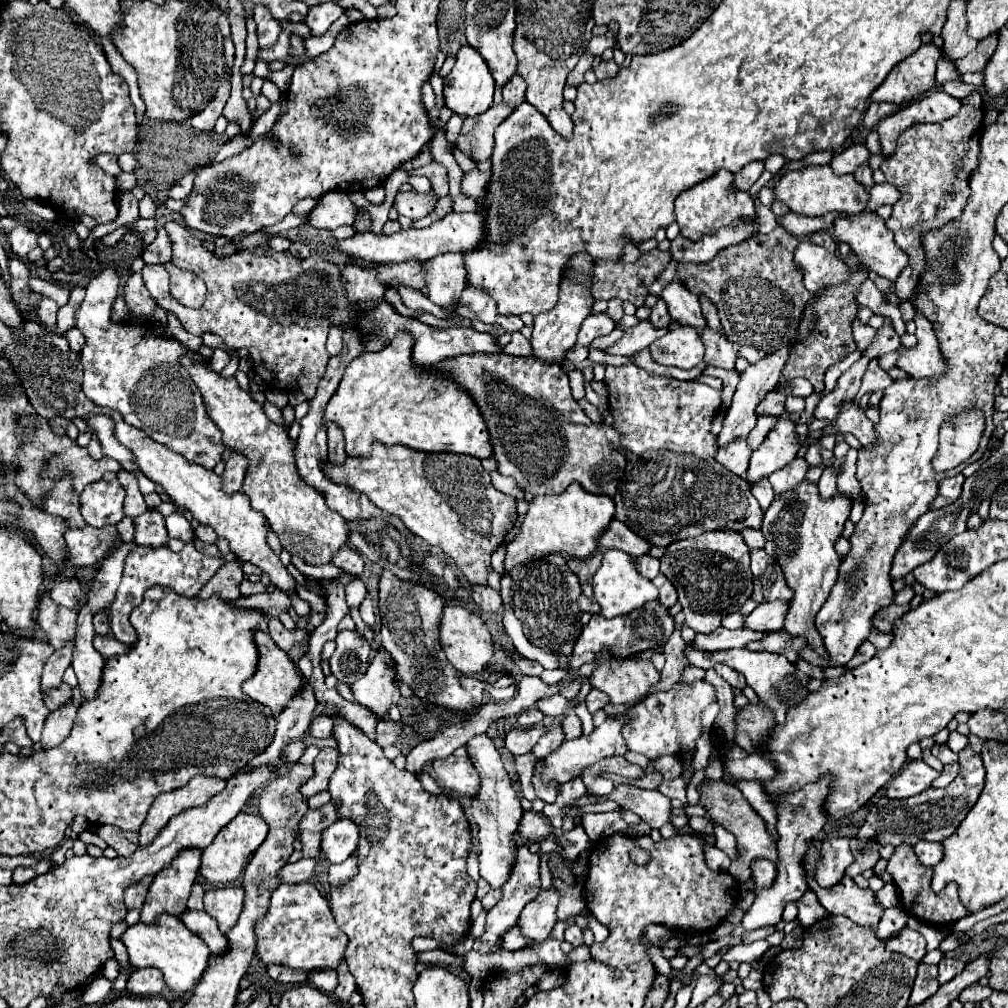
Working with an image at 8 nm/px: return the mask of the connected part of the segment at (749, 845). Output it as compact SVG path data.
M718 779L712 783L698 785L698 791L700 791L700 803L708 809L712 821L722 825L730 833L734 833L738 839L738 857L730 863L730 869L728 869L728 873L736 881L740 881L740 883L748 881L748 867L754 859L770 859L770 861L778 863L778 841L770 835L764 819L750 807L750 803L744 799L740 789Z

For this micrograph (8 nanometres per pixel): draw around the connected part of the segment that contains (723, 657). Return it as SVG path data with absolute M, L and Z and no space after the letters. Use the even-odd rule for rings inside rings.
M686 647L686 657L690 659L692 665L696 667L702 667L702 669L710 669L714 667L714 663L728 663L734 671L742 673L746 677L746 683L748 687L752 687L756 691L756 695L760 697L762 703L766 703L766 707L770 707L770 711L774 711L774 719L778 723L784 723L786 721L786 711L790 705L796 705L800 703L806 695L808 695L808 683L810 683L810 677L794 665L790 663L784 655L778 655L778 653L754 653L754 651L748 651L748 649L730 649L730 651L716 651L716 653L702 653L702 651L696 651L692 647Z

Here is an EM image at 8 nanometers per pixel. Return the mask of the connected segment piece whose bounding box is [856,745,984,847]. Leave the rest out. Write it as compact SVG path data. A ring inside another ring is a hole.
M968 745L958 753L958 763L960 763L960 775L944 789L928 787L922 791L922 795L914 795L910 799L888 799L880 797L876 805L870 809L864 825L858 829L856 839L874 839L880 845L900 845L900 843L910 843L912 847L926 839L926 841L942 841L948 835L956 831L956 827L964 821L968 811L974 807L976 799L982 793L984 787L984 765L982 765L982 755Z

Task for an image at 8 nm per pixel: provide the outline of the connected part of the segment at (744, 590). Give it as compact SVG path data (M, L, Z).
M730 529L704 531L698 537L674 541L660 557L660 573L676 587L686 625L696 633L712 633L720 627L720 619L738 611L752 595L750 549L740 533Z

